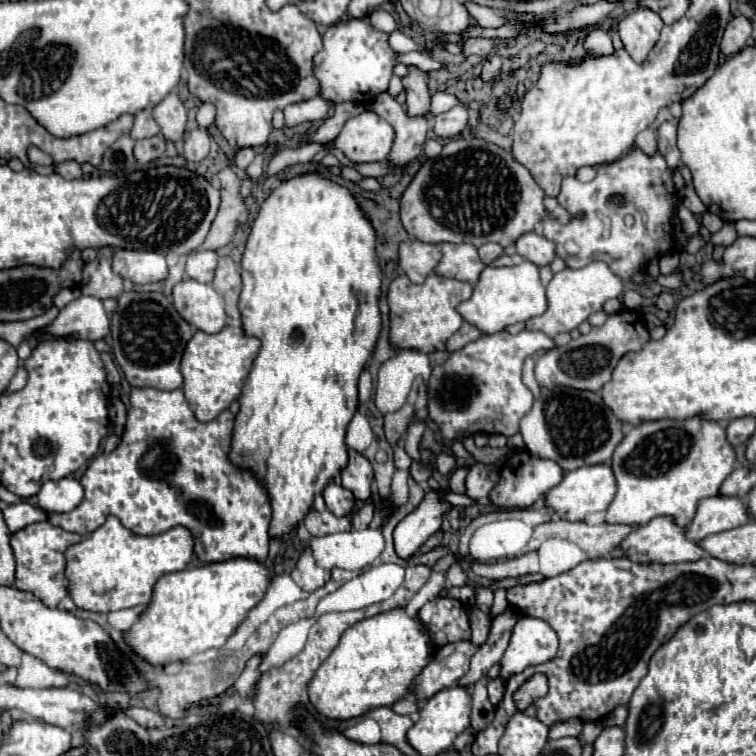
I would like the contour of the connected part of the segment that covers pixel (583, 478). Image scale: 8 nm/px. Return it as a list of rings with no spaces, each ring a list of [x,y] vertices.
[[[608,464],[582,466],[580,470],[572,470],[564,474],[564,480],[548,490],[546,506],[550,506],[564,520],[584,520],[588,514],[604,512],[616,494],[616,478]]]

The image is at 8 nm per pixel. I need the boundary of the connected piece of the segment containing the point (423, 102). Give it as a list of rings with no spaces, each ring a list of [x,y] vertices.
[[[410,68],[410,74],[402,78],[408,94],[408,116],[426,116],[430,112],[430,92],[426,74],[418,68]]]

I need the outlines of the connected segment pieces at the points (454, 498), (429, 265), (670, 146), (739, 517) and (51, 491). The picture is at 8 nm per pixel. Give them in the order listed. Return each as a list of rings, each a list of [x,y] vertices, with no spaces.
[[[448,491],[448,494],[444,496],[444,500],[450,502],[452,506],[472,506],[476,504],[476,501],[468,497],[466,494],[456,494],[451,491]]]
[[[406,240],[400,244],[400,268],[408,274],[414,284],[424,282],[428,274],[434,272],[442,254],[438,244],[426,244],[420,240]]]
[[[664,122],[658,128],[658,150],[662,152],[670,168],[676,168],[680,164],[680,150],[676,146],[676,130],[678,126],[674,122]]]
[[[712,496],[704,498],[696,510],[696,518],[686,526],[686,534],[692,540],[702,540],[710,534],[732,530],[750,522],[748,504],[744,498],[736,496]]]
[[[68,476],[62,480],[48,480],[42,484],[38,492],[38,506],[50,512],[70,512],[74,510],[84,498],[82,484]]]

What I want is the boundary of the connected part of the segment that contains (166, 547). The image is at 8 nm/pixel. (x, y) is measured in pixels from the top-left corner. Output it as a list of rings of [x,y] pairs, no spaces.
[[[108,516],[100,528],[66,550],[70,594],[78,608],[92,612],[112,612],[148,604],[152,600],[154,584],[164,574],[184,570],[192,554],[194,538],[184,526],[174,526],[158,536],[136,536],[126,530],[116,516]]]

